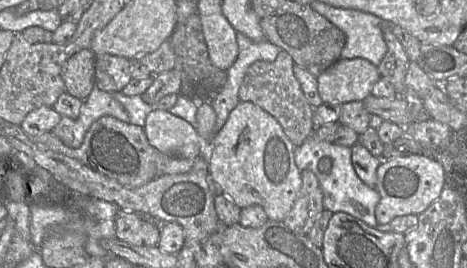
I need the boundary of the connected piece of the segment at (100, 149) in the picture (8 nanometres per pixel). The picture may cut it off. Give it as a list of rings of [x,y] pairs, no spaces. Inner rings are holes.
[[[103,116],[95,121],[79,148],[66,146],[52,131],[33,138],[48,149],[74,158],[127,188],[141,187],[160,175],[159,162],[165,156],[150,145],[144,128],[112,116]]]

